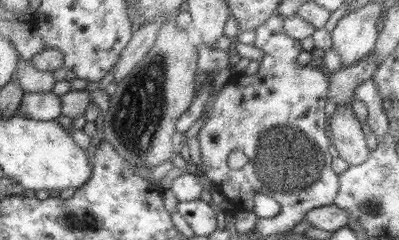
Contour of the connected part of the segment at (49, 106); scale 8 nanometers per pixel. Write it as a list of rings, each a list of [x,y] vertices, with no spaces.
[[[50,91],[24,93],[18,112],[34,120],[55,120],[61,114],[60,100]]]

